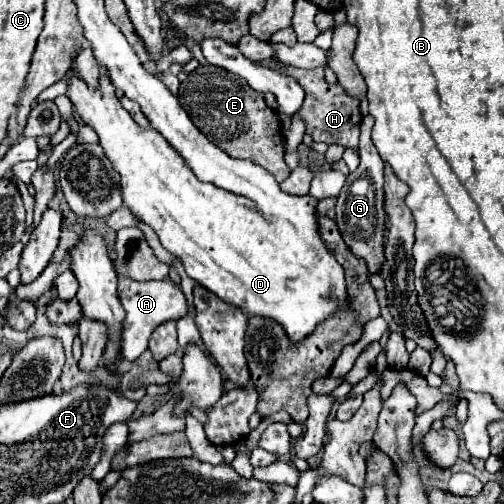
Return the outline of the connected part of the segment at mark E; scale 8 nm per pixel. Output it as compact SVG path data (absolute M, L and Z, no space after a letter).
M200 65L180 83L178 99L192 123L230 157L250 159L262 165L278 183L290 175L290 169L284 163L282 127L274 111L266 105L264 95L250 89L242 77L216 65Z

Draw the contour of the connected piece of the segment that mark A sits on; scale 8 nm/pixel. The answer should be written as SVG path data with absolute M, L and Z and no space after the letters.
M162 279L162 281L148 281L148 283L138 283L132 281L126 291L120 293L122 307L126 309L126 319L122 327L122 357L128 361L134 361L138 355L142 355L148 349L148 339L152 331L166 321L178 321L184 315L188 315L188 301L182 293L182 287L172 283L172 279Z

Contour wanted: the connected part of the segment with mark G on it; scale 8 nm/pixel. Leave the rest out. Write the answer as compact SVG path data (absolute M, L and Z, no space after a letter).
M366 115L362 119L362 125L360 125L360 145L358 145L360 165L358 165L356 171L352 171L346 177L346 183L344 183L344 187L342 187L340 195L338 195L338 201L336 201L336 223L338 223L338 229L342 233L342 239L350 247L350 251L356 257L360 257L360 259L366 261L368 273L380 273L380 265L384 263L384 231L386 231L386 213L384 213L384 161L380 159L376 147L372 145L372 139L370 139L372 125L374 125L374 119L370 115Z

